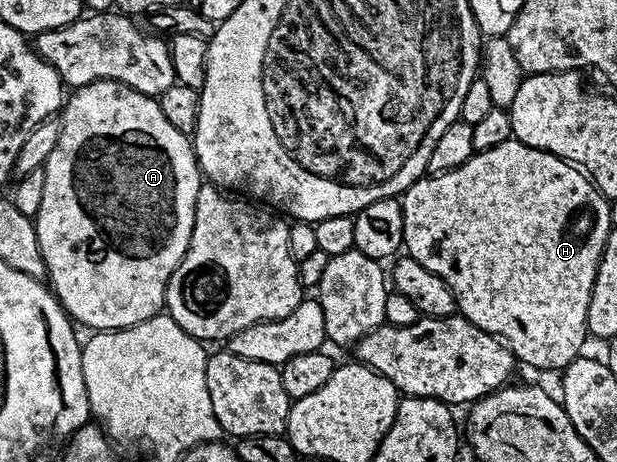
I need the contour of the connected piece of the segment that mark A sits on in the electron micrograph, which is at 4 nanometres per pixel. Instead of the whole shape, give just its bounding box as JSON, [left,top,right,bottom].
[33,81,201,331]

